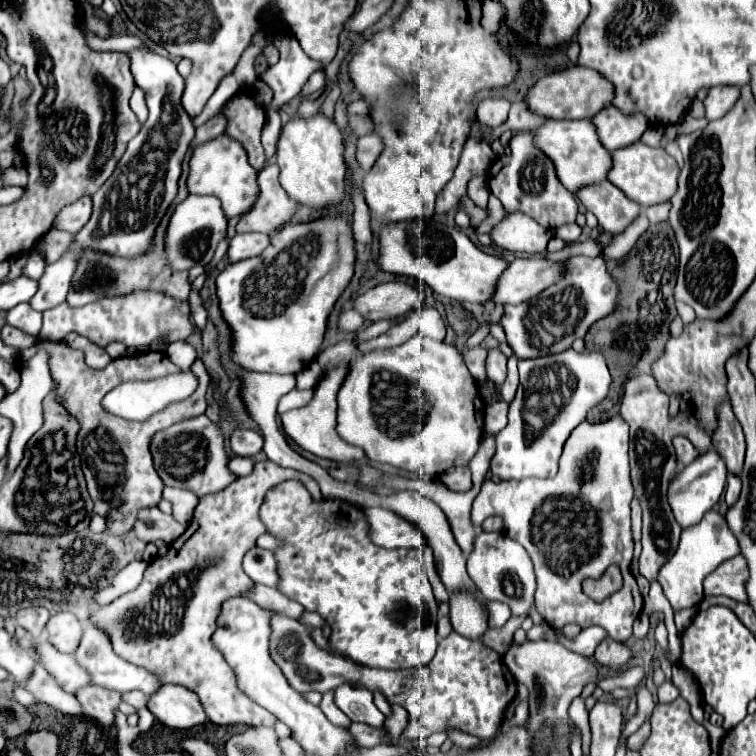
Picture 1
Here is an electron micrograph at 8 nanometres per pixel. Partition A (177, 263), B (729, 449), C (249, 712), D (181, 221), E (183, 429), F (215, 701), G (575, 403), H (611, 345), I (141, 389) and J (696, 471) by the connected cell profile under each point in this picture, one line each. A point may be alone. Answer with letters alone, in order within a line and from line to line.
A D
B
C F
E
G
H
I
J

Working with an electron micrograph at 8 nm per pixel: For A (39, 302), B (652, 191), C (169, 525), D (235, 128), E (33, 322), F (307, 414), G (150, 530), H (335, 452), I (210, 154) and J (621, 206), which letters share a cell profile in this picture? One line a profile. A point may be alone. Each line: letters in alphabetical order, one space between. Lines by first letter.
A
B
C G
D
E
F H
I
J

